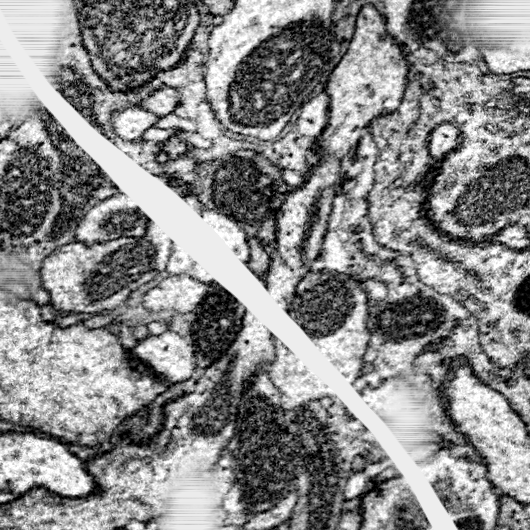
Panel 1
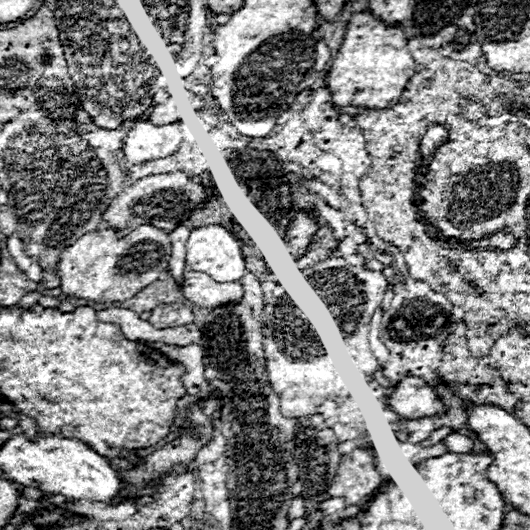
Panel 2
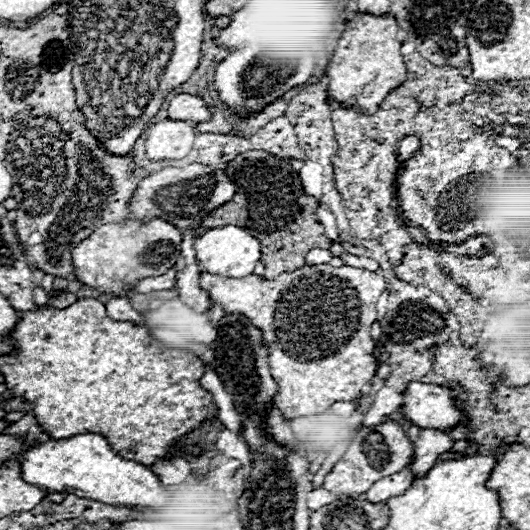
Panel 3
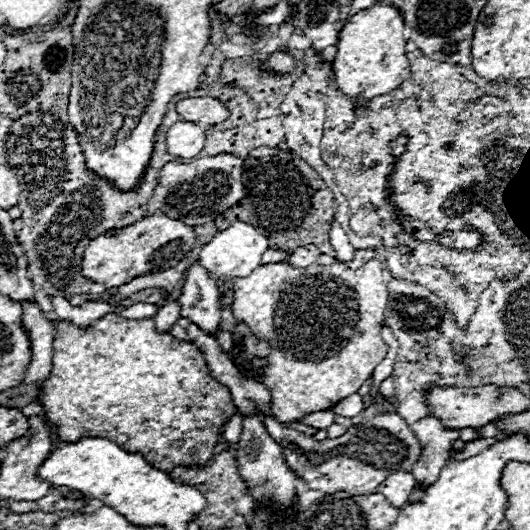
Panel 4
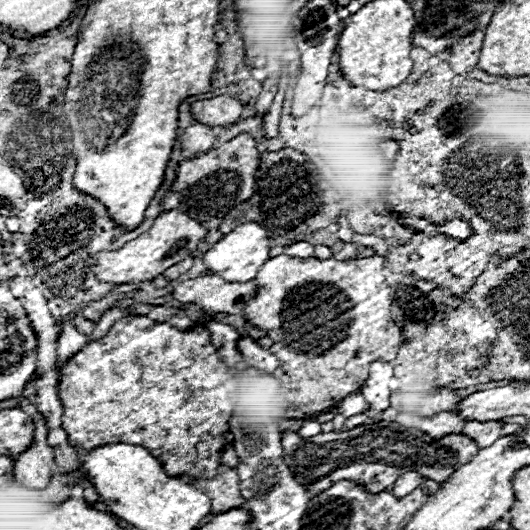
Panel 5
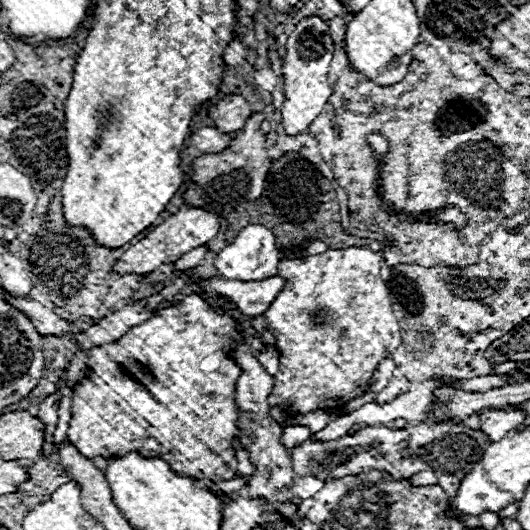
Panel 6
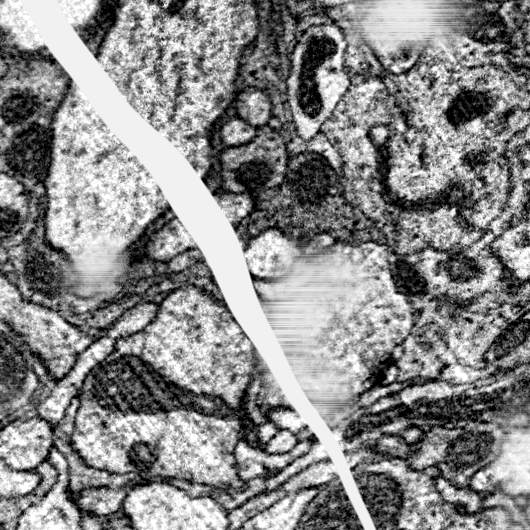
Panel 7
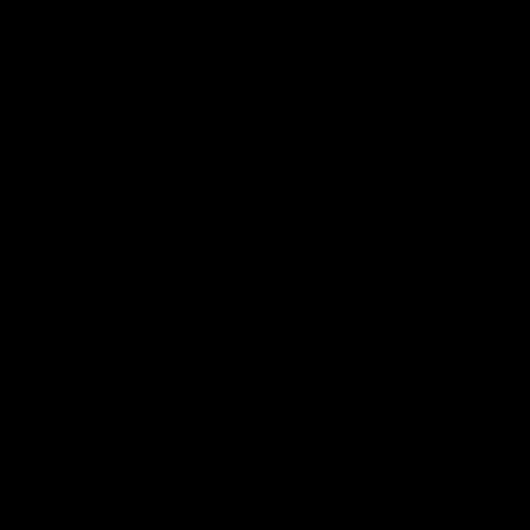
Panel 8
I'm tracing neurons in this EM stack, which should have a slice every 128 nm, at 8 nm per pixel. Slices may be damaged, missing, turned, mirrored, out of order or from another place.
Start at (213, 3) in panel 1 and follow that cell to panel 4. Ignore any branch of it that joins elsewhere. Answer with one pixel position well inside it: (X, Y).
(240, 0)

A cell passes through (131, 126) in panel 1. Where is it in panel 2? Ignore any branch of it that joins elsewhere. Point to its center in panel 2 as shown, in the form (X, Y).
(144, 141)

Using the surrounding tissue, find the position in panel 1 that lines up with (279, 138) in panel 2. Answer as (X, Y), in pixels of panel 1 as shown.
(280, 136)

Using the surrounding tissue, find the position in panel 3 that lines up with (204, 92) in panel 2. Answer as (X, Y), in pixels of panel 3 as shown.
(199, 95)

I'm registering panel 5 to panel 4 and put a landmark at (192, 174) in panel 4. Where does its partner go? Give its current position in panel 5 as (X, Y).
(192, 174)

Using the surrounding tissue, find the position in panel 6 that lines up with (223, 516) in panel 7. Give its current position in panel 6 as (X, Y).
(233, 510)

